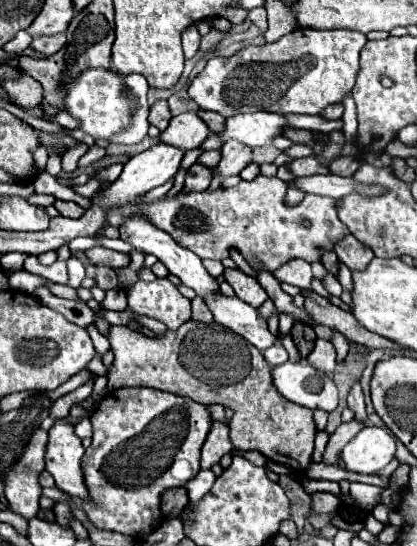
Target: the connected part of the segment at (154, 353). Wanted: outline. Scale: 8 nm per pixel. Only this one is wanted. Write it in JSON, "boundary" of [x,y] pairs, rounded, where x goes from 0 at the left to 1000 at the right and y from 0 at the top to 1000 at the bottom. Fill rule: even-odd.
{"boundary":[[[465,588],[441,592],[427,606],[398,606],[374,621],[297,595],[269,595],[254,617],[273,647],[273,668],[259,679],[264,716],[345,705],[456,727],[470,738],[528,738],[561,753],[561,769],[549,773],[549,799],[566,822],[614,822],[633,837],[691,852],[705,863],[729,863],[748,848],[758,797],[748,753],[710,745],[662,723],[662,709],[652,709],[647,698],[652,672],[638,665],[628,647],[580,617],[518,592],[489,595]],[[460,606],[470,621],[451,625]]]}

